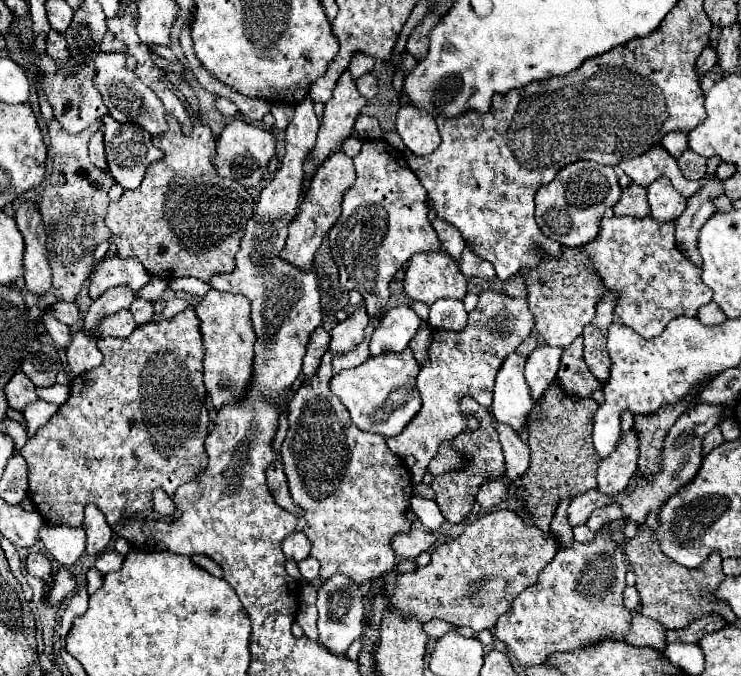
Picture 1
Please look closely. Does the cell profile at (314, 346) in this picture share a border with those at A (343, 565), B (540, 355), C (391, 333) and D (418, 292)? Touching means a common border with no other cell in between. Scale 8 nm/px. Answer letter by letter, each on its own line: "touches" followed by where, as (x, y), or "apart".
A: touches (318, 366)
B: apart
C: apart
D: apart

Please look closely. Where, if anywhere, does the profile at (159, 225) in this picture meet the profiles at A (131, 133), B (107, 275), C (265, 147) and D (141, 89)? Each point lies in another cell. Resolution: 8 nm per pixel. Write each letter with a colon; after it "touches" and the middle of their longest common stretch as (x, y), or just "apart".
A: touches (142, 177)
B: touches (136, 258)
C: touches (219, 174)
D: touches (165, 130)

